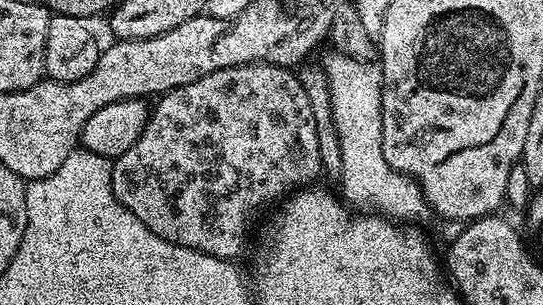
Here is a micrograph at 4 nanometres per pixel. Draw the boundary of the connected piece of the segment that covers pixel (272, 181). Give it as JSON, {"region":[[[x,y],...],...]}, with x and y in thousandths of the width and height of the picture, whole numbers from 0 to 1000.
{"region":[[[457,203],[449,213],[416,220],[376,243],[365,262],[357,262],[341,282],[330,282],[306,308],[297,308],[285,325],[273,377],[262,446],[247,459],[247,472],[225,498],[221,518],[206,531],[206,626],[215,656],[232,679],[276,761],[298,774],[298,787],[319,793],[343,813],[357,813],[379,826],[396,846],[414,852],[436,852],[449,833],[457,807],[457,764],[464,754],[464,711],[477,689],[492,682],[499,662],[514,656],[521,636],[536,639],[540,630],[558,626],[573,613],[582,580],[591,580],[595,561],[593,515],[586,492],[586,443],[580,420],[578,377],[573,367],[569,318],[562,292],[551,275],[543,239],[532,220],[501,213],[495,203]]]}

